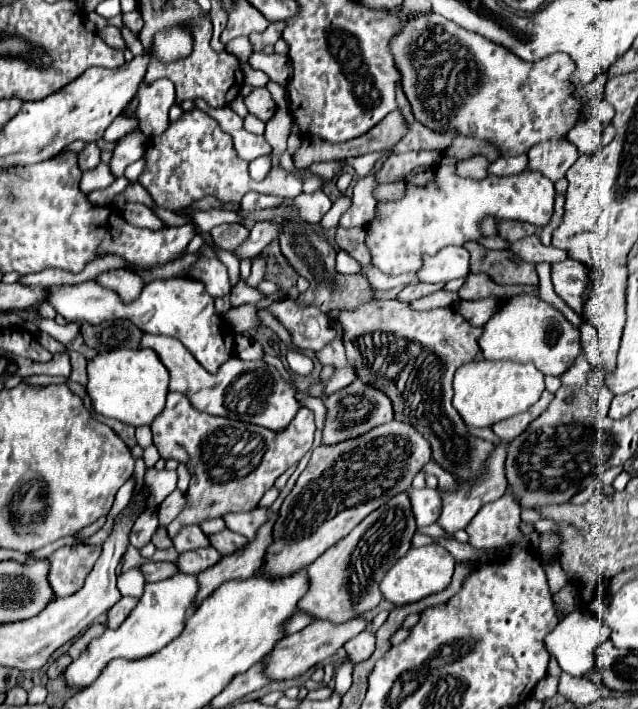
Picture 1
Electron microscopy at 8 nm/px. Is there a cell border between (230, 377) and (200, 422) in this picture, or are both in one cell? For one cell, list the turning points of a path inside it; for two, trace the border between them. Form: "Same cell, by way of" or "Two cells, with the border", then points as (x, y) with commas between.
Two cells, with the border (170, 392), (179, 392), (186, 395), (195, 409), (209, 415), (228, 417), (263, 427)

